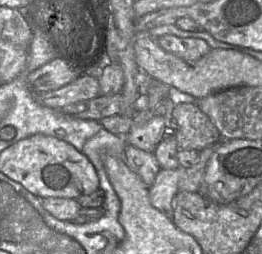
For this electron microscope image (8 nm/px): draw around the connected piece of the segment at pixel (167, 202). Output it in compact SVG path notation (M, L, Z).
M181 168L160 169L148 190L151 204L170 217L173 210L173 199L179 191L180 174Z

